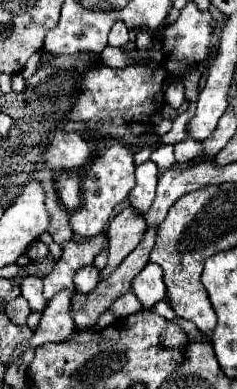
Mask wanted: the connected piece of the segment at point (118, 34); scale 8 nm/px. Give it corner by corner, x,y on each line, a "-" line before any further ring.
116,21
108,35
108,45
112,47
126,47
128,45
128,29
122,21

